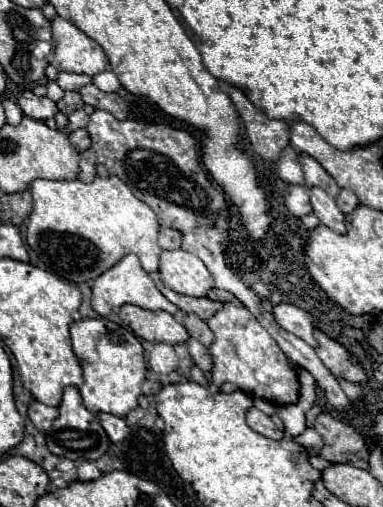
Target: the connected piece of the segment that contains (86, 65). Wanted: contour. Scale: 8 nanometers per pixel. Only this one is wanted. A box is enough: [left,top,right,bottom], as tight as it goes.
[51,17,109,75]

